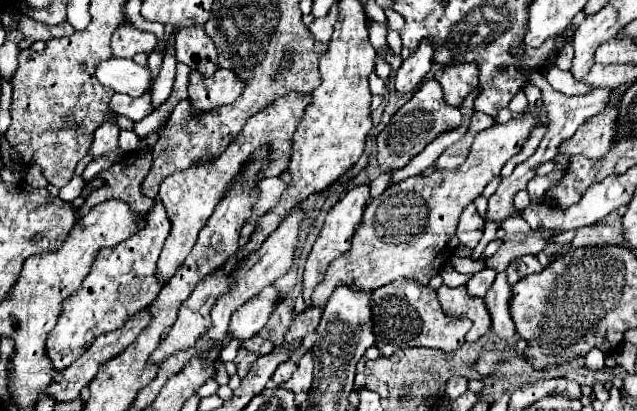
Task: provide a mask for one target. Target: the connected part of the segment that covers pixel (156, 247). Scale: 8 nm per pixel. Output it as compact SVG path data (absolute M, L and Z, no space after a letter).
M156 203L148 213L146 227L140 233L118 243L116 247L104 247L98 251L90 273L82 281L82 287L66 301L54 331L50 331L46 339L46 353L54 369L66 369L90 347L98 335L122 327L122 323L134 311L150 305L156 299L158 291L164 287L158 283L156 261L168 233L170 221L166 219L162 203Z

